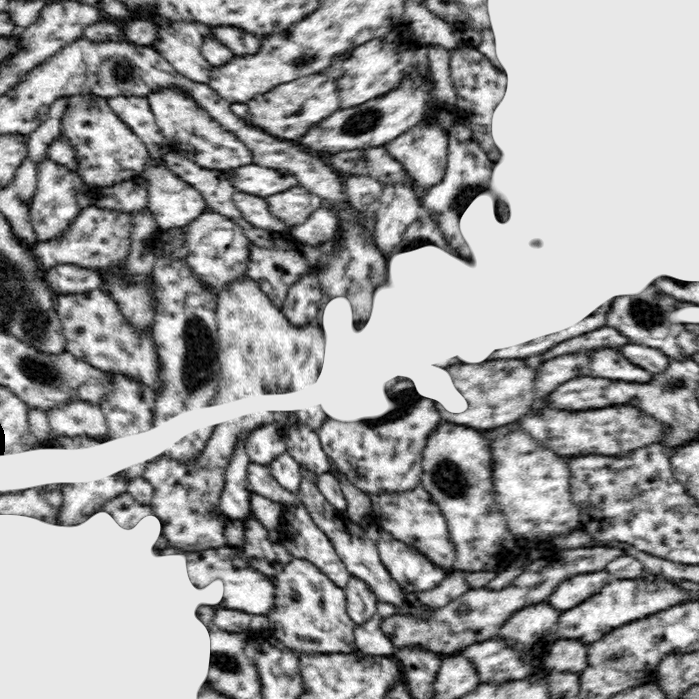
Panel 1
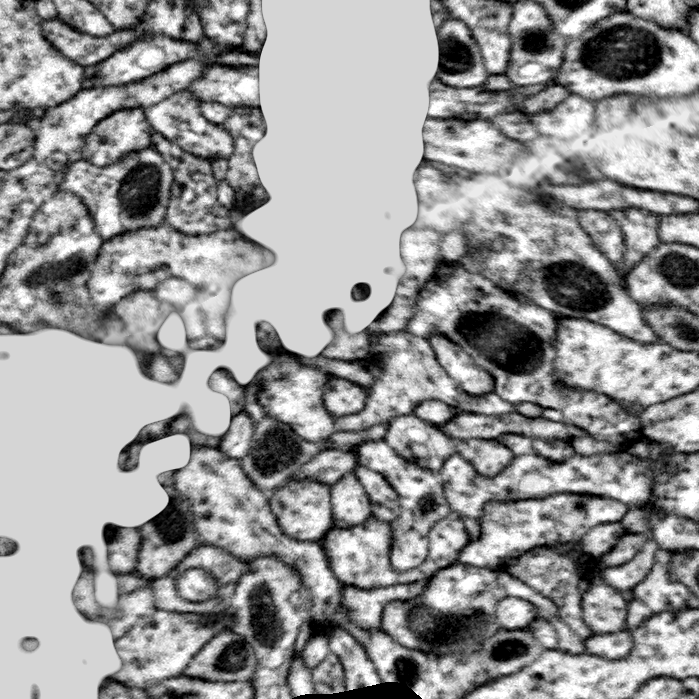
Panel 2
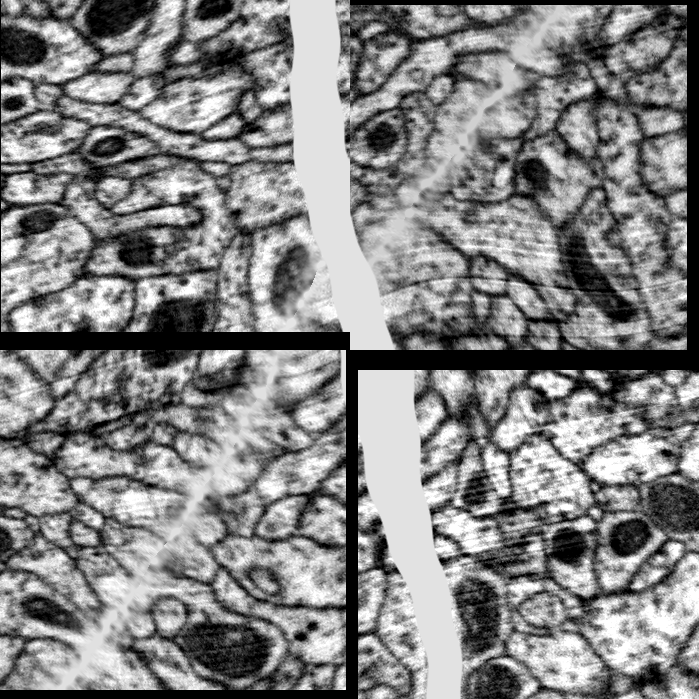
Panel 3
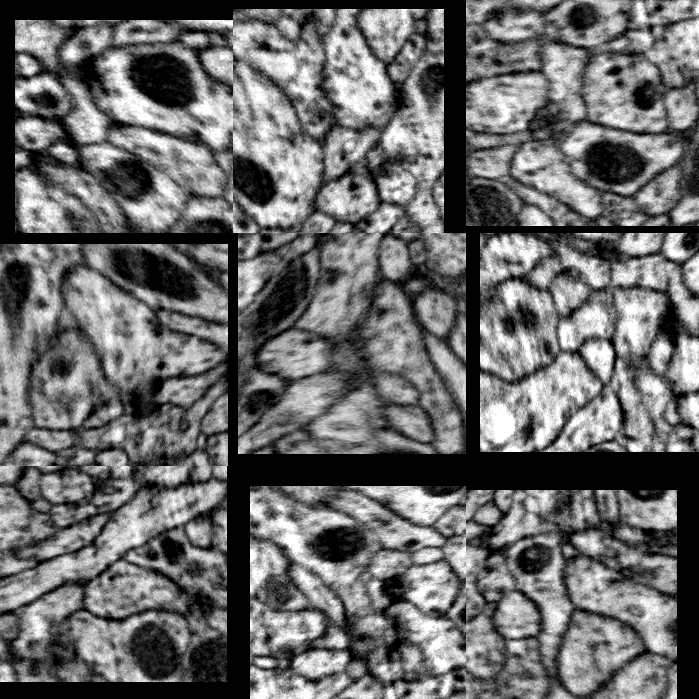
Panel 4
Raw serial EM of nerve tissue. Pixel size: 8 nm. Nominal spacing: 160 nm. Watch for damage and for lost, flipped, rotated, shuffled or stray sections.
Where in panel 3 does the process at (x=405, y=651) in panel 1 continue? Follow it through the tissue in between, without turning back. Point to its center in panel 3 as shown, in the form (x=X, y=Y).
(x=435, y=493)

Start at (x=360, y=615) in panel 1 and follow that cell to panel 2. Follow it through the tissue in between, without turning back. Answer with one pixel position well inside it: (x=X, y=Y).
(x=239, y=433)

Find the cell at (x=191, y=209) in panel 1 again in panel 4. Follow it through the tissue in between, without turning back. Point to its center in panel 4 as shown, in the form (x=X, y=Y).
(x=123, y=590)

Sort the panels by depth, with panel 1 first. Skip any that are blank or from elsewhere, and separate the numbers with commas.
1, 3, 2, 4

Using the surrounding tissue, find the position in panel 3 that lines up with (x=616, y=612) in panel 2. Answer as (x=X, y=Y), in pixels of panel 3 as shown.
(x=88, y=583)

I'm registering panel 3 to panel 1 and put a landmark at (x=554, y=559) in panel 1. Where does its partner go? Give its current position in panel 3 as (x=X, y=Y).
(x=212, y=406)

